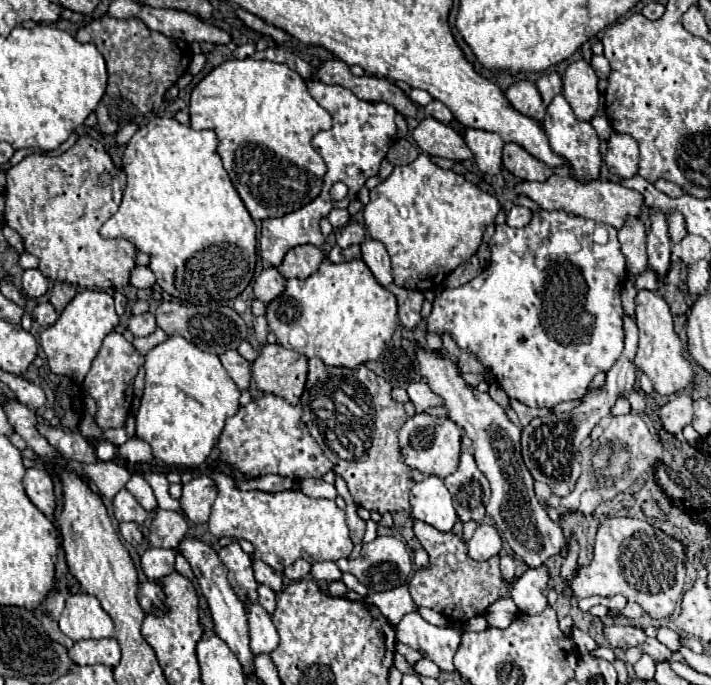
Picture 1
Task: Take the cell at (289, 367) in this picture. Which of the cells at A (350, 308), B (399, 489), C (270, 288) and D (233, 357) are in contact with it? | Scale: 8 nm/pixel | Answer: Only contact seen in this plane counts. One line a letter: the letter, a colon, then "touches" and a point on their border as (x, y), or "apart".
A: touches (292, 349)
B: touches (305, 381)
C: apart
D: touches (251, 370)

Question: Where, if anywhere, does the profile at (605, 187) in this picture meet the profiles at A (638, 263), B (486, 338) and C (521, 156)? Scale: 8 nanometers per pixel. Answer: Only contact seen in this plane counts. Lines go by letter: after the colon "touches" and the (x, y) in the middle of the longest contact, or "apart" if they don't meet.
A: touches (626, 218)
B: touches (581, 216)
C: touches (538, 181)

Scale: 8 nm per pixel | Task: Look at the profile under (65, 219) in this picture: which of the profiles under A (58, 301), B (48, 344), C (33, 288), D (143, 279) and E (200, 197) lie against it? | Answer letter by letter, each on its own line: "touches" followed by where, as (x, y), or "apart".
A: touches (68, 282)
B: touches (91, 288)
C: touches (42, 274)
D: touches (130, 272)
E: touches (115, 212)

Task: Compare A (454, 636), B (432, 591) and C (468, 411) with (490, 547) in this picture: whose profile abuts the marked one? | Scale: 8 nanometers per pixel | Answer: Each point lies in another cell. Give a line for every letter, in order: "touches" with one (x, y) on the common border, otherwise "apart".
A: apart
B: touches (474, 558)
C: touches (498, 531)

